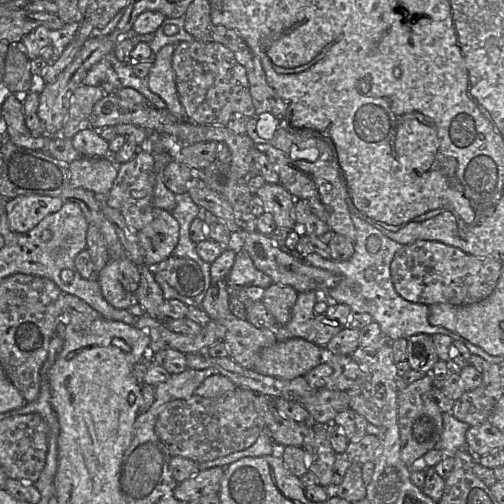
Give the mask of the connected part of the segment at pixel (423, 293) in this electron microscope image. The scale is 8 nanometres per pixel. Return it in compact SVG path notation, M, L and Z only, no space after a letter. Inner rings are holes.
M417 240L403 245L391 262L391 278L396 292L405 300L425 305L448 303L465 306L492 294L503 266L490 258L467 254L438 241Z

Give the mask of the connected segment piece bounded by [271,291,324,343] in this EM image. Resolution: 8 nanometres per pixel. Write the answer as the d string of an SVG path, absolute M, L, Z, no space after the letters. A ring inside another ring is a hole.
M315 291L300 292L291 310L289 322L284 326L276 325L271 329L275 333L277 341L290 338L303 338L314 343L314 306L321 298L321 293Z

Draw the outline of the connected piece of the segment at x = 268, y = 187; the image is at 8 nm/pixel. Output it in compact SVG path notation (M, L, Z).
M265 183L255 193L261 201L264 212L273 216L276 227L289 231L296 228L294 220L295 198L280 183Z

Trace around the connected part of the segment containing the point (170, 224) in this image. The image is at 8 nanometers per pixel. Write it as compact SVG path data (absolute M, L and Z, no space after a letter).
M154 208L153 220L138 231L145 252L145 263L155 267L172 255L179 240L179 223L171 212Z

